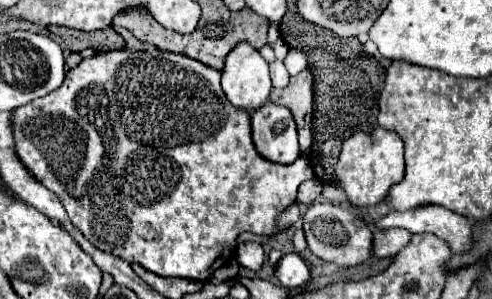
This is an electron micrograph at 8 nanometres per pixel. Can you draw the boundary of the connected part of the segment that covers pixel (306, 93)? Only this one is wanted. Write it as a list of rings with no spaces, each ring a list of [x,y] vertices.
[[[302,70],[300,74],[290,78],[290,84],[282,90],[272,90],[270,102],[286,106],[294,122],[298,126],[298,136],[300,136],[300,150],[308,152],[312,144],[312,104],[314,104],[314,90],[312,90],[312,74],[310,70]]]

